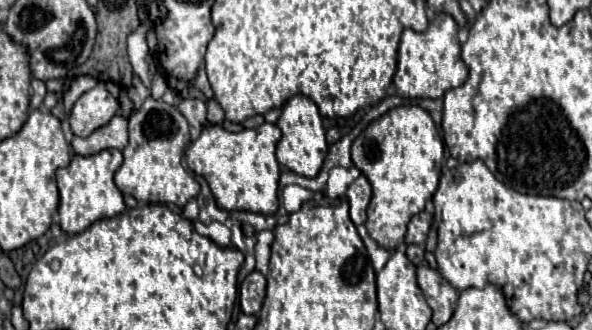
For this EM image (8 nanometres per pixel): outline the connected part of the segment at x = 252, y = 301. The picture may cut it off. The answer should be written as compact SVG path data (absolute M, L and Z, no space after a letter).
M252 272L240 286L240 306L244 314L258 314L266 294L266 278L260 272Z

